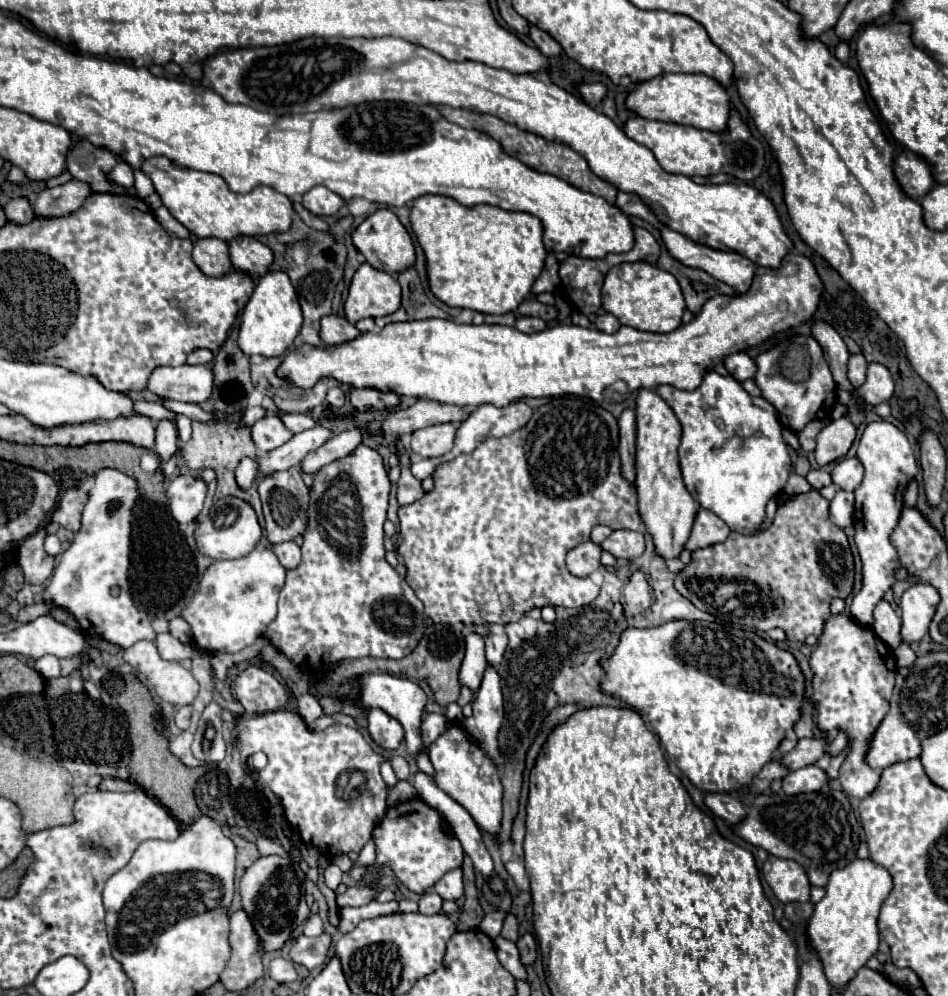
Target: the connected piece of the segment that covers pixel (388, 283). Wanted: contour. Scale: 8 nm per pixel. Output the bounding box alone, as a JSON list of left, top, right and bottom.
[345,263,401,323]

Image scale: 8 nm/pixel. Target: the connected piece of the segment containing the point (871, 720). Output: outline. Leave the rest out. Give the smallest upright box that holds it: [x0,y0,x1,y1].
[809,615,895,797]

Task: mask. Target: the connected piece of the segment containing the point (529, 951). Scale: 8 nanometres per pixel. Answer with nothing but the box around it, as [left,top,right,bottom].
[517,933,537,965]

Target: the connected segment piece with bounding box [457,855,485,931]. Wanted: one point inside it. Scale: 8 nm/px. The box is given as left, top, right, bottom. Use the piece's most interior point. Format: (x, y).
(470, 918)

